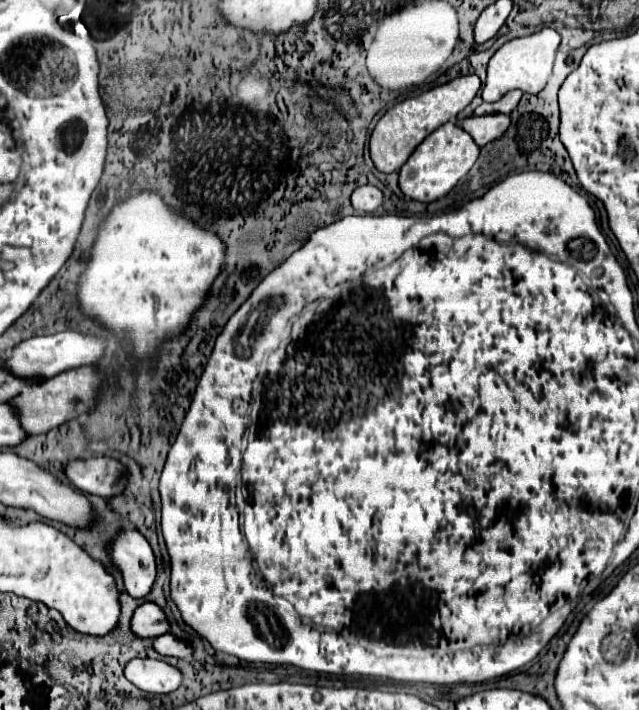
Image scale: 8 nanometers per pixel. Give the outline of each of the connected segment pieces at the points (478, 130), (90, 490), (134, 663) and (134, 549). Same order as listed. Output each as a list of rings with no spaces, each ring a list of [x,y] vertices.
[[[489,114],[489,116],[469,116],[461,122],[461,128],[467,130],[473,140],[479,146],[485,146],[487,142],[499,138],[507,126],[509,126],[509,116],[505,114]]]
[[[91,456],[71,460],[63,464],[63,474],[77,490],[101,498],[115,496],[123,490],[123,466],[113,458]]]
[[[133,658],[125,664],[123,674],[137,688],[151,694],[167,694],[181,684],[181,672],[163,660]]]
[[[137,528],[119,530],[107,544],[105,552],[119,568],[129,596],[145,598],[155,582],[155,556]]]

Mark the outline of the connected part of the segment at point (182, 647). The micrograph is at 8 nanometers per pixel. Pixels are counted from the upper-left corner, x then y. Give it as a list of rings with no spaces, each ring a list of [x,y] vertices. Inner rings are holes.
[[[161,634],[153,638],[153,650],[161,656],[177,656],[177,658],[191,656],[191,648],[173,634]]]

